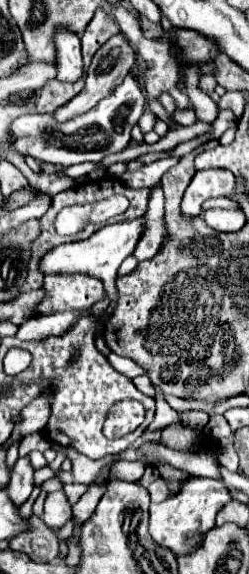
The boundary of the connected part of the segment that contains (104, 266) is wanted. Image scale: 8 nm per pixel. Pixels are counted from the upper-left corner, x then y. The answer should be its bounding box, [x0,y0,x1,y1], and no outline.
[39,219,143,325]

